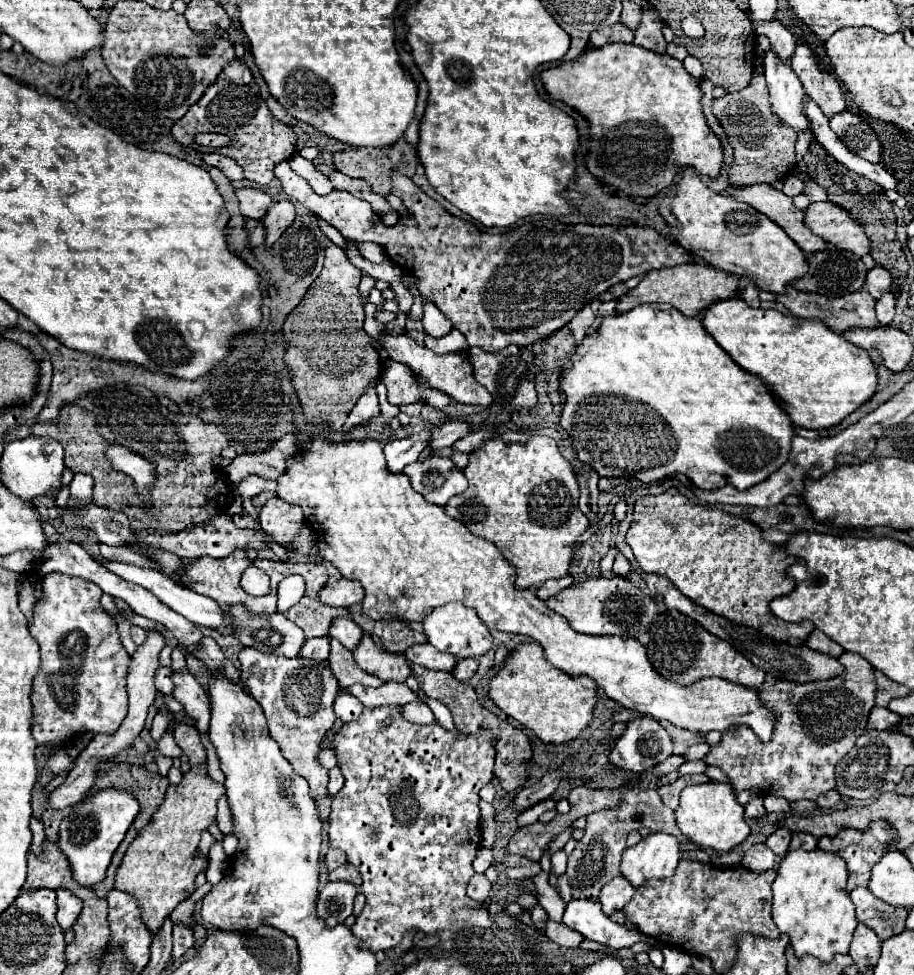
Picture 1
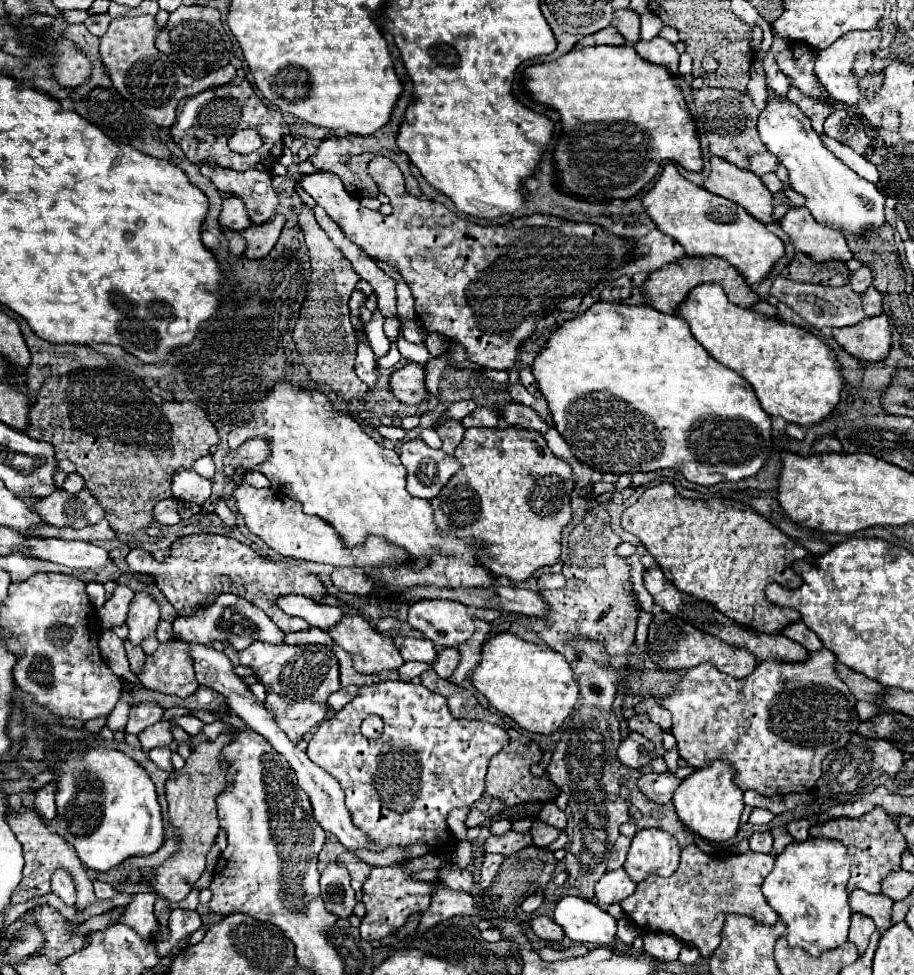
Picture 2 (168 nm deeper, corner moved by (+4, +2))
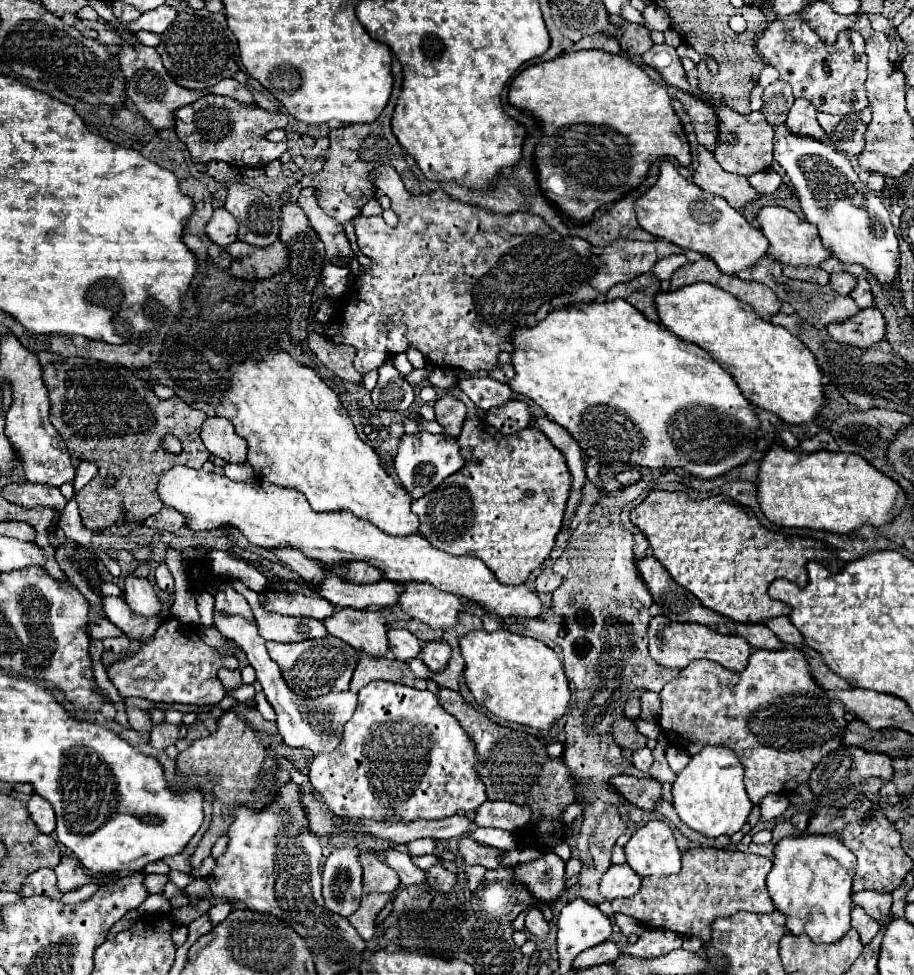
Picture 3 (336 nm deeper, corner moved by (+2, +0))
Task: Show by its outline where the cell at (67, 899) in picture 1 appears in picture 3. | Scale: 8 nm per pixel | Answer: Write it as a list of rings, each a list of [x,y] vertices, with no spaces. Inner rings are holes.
[[[65,856],[61,858],[61,864],[55,868],[55,876],[57,876],[59,892],[63,892],[63,894],[77,890],[79,886],[91,882],[91,878],[83,872],[79,862],[73,858],[65,858]]]

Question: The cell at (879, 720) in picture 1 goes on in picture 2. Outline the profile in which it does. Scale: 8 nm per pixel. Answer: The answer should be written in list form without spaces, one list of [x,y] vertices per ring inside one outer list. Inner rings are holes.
[[[857,702],[857,716],[859,720],[869,720],[871,716],[875,716],[879,712],[879,708],[875,704],[867,704],[867,702]]]

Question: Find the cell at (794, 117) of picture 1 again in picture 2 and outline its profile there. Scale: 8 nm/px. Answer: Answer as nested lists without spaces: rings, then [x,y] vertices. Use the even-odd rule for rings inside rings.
[[[771,98],[767,102],[767,108],[759,116],[757,128],[759,138],[767,146],[767,150],[777,156],[779,162],[787,168],[789,186],[797,194],[807,198],[803,206],[819,224],[831,226],[843,236],[863,236],[865,232],[879,232],[879,228],[885,224],[885,196],[877,190],[875,184],[857,176],[823,146],[821,138],[811,128],[811,122],[795,104],[791,104],[789,100]]]

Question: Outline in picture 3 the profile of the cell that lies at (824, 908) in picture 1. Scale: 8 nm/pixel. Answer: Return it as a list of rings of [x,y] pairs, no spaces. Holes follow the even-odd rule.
[[[797,836],[783,838],[775,846],[773,868],[767,876],[767,888],[777,910],[787,916],[791,934],[807,934],[813,942],[837,942],[851,928],[851,882],[857,858],[833,836]]]

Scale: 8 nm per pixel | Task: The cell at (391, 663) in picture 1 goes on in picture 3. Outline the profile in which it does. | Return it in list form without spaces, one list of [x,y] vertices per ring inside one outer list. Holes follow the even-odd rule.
[[[339,608],[323,624],[331,636],[347,642],[357,652],[369,654],[373,658],[389,656],[387,628],[381,612]]]

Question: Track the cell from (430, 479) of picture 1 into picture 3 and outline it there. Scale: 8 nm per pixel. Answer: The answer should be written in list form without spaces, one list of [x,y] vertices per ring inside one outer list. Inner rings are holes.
[[[417,432],[417,434],[403,434],[397,456],[395,456],[395,472],[409,490],[409,494],[417,500],[437,488],[447,476],[455,474],[457,470],[463,468],[463,458],[459,454],[459,446],[453,438],[445,438],[443,434],[429,434],[429,432]]]

